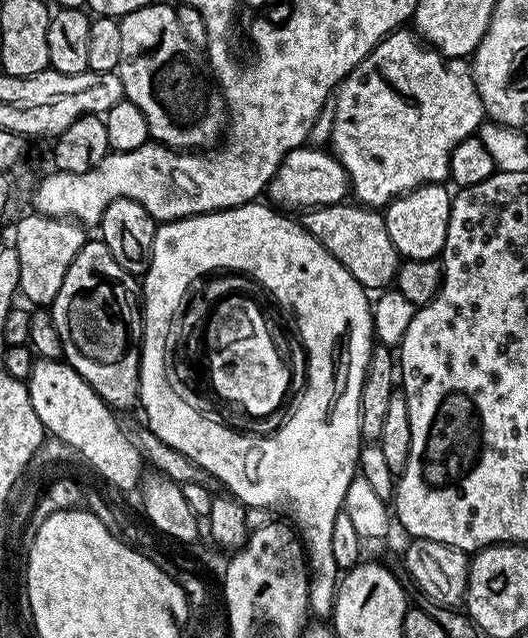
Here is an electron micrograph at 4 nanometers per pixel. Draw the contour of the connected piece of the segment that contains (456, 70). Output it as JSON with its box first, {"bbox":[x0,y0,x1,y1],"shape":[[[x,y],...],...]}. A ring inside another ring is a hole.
{"bbox":[330,28,485,208],"shape":[[[407,28],[393,30],[387,37],[382,38],[373,48],[373,52],[369,52],[369,56],[365,56],[365,60],[361,60],[361,64],[357,64],[357,68],[350,70],[346,78],[339,83],[337,95],[333,100],[333,106],[335,102],[335,124],[331,128],[332,144],[330,143],[330,145],[339,162],[347,170],[353,198],[355,194],[354,201],[368,208],[386,207],[387,203],[393,201],[394,198],[398,198],[401,194],[407,194],[418,186],[428,186],[430,182],[442,183],[449,175],[449,160],[453,148],[457,148],[457,144],[461,144],[461,140],[472,137],[485,122],[482,96],[479,95],[479,89],[475,86],[475,75],[471,73],[470,65],[462,58],[444,58],[438,50],[424,44],[418,33],[408,30]]]}

